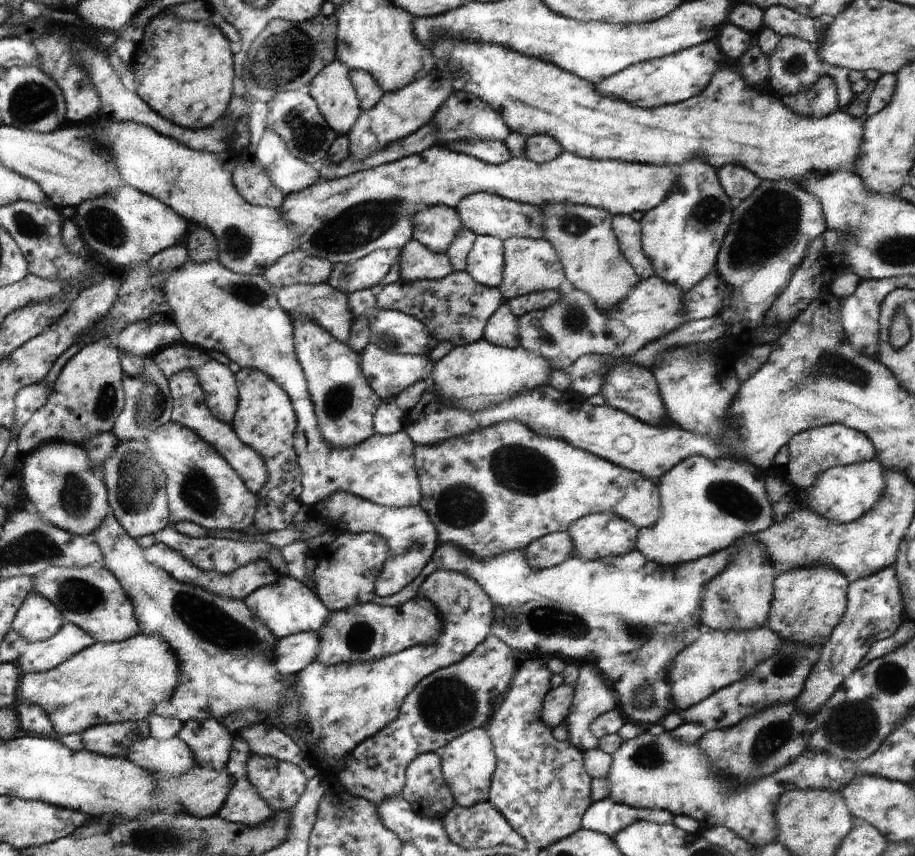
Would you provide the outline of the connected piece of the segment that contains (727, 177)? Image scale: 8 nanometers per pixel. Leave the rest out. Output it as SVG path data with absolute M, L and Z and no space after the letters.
M725 164L719 168L718 176L723 189L734 200L746 200L763 183L761 177L743 166L736 166L736 164Z

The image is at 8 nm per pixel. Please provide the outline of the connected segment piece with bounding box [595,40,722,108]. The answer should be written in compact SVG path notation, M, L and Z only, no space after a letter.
M712 40L676 54L632 64L631 67L602 80L600 84L595 84L596 90L602 96L612 96L638 108L658 108L684 102L706 90L708 83L722 66L718 47L716 41Z

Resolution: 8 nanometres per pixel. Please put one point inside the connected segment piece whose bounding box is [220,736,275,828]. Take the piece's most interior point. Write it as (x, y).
(245, 806)

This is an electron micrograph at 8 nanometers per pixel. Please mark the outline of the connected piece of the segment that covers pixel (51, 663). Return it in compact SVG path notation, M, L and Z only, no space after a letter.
M66 623L62 631L47 641L27 643L18 664L28 675L50 671L68 662L73 656L94 646L98 640L78 624Z

